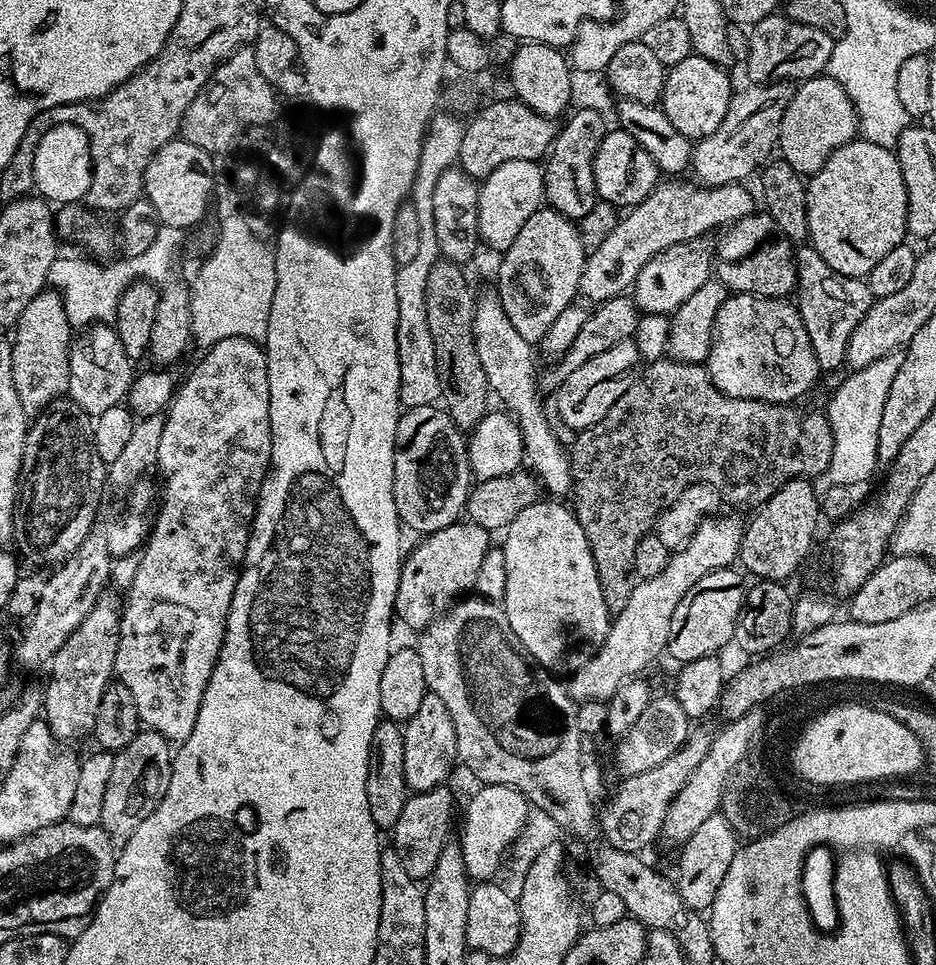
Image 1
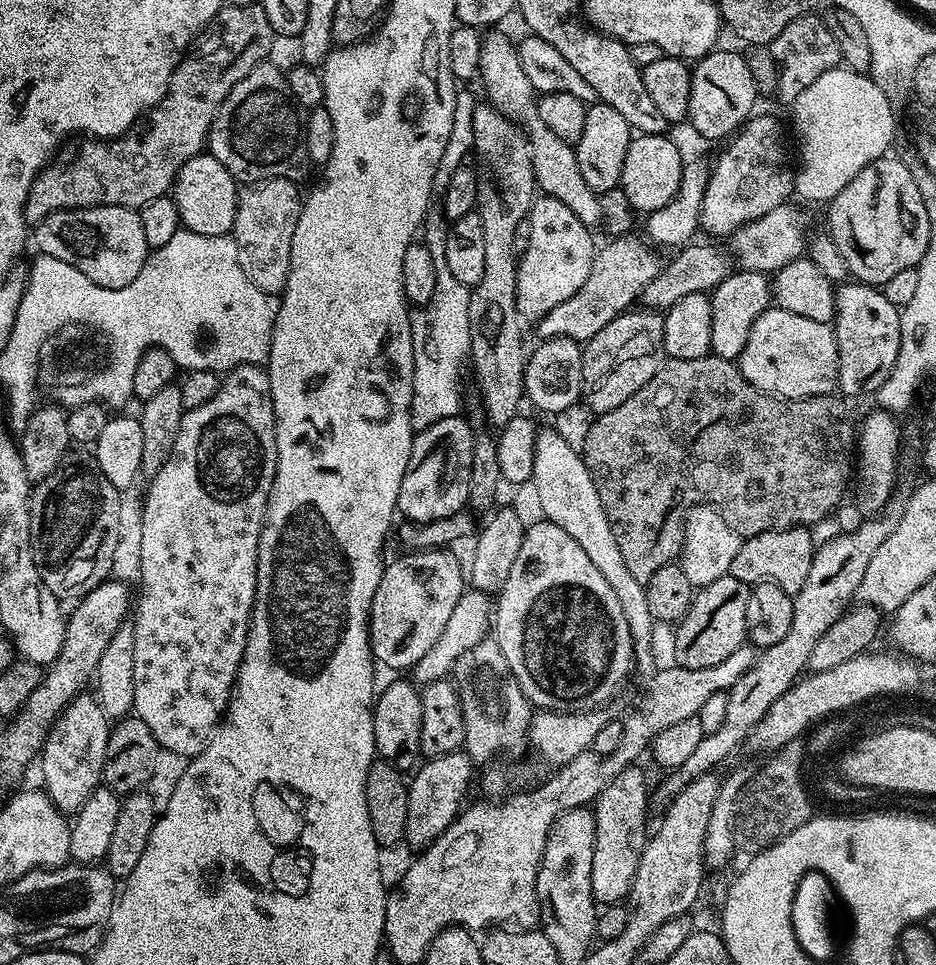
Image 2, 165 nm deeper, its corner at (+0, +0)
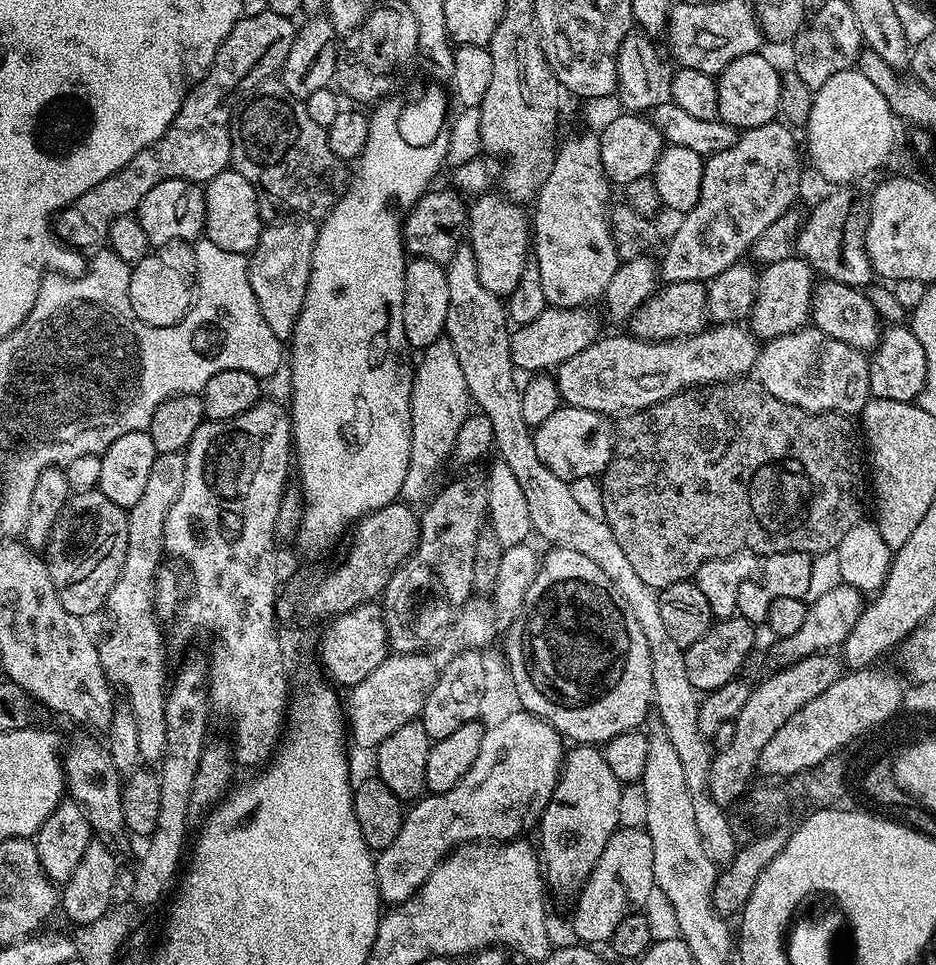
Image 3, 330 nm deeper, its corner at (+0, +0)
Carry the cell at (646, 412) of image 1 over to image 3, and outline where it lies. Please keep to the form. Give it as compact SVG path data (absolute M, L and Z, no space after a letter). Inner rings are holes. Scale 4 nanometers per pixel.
M741 378L725 380L722 384L702 384L699 388L686 388L654 406L642 409L641 412L627 413L621 420L624 421L617 423L614 428L612 460L598 480L599 511L610 530L614 530L614 538L618 538L618 546L622 546L632 569L638 573L638 578L642 578L642 582L646 582L646 586L659 590L674 582L692 580L706 562L745 550L754 552L761 558L779 552L805 552L807 556L815 557L822 552L837 551L839 543L850 528L862 520L860 511L864 508L866 456L862 451L857 425L841 413L807 412L798 406L782 402L782 398L774 398L774 394L770 394L770 390L766 390L766 386L762 386L759 380Z

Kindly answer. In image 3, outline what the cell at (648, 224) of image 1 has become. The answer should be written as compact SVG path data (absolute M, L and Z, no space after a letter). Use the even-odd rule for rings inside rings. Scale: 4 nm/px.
M547 307L534 322L521 324L511 333L510 358L513 369L527 374L544 374L554 370L562 362L574 358L574 354L582 354L586 346L590 346L601 335L600 320L592 313L591 307L554 308Z

